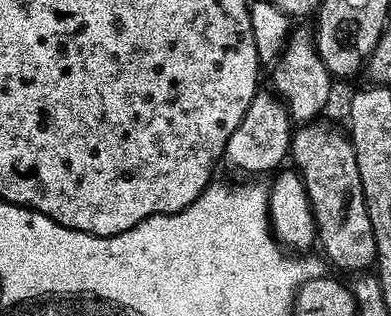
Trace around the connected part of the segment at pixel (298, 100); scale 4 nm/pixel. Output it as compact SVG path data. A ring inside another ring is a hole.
M298 25L291 30L286 48L282 50L282 54L272 67L273 94L281 99L291 120L298 125L315 122L321 116L318 114L330 103L330 82L332 82L330 71L324 65L318 52L318 44L314 41L314 31L302 26L306 25Z

